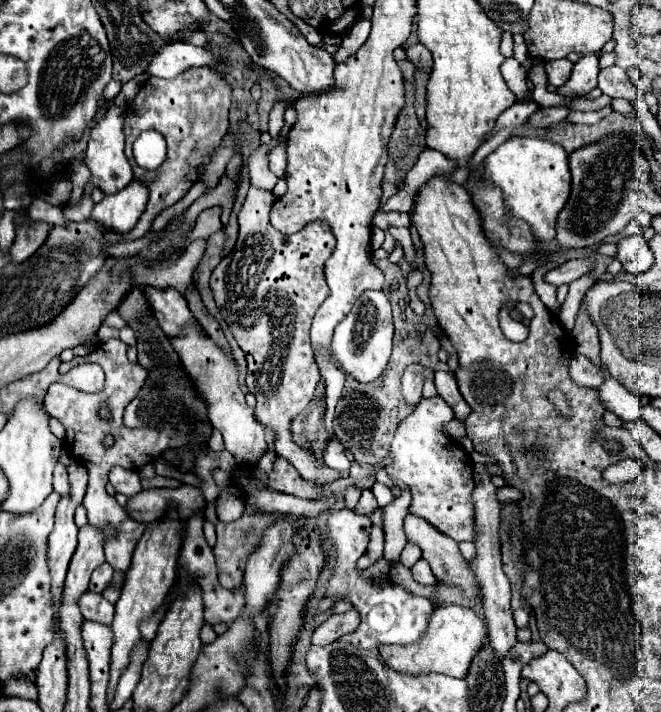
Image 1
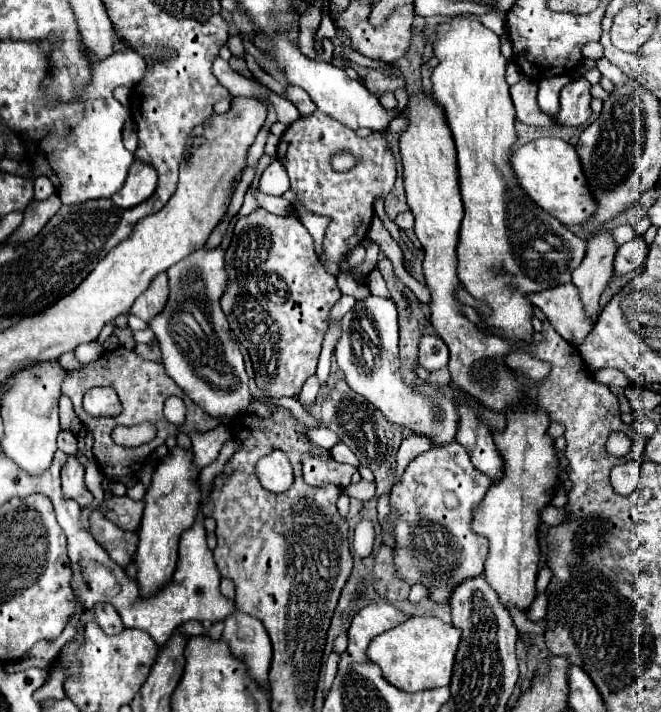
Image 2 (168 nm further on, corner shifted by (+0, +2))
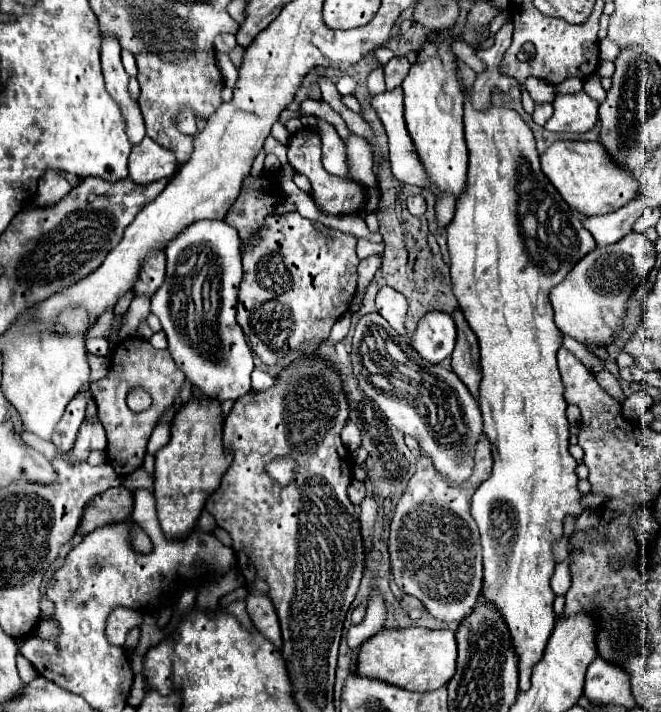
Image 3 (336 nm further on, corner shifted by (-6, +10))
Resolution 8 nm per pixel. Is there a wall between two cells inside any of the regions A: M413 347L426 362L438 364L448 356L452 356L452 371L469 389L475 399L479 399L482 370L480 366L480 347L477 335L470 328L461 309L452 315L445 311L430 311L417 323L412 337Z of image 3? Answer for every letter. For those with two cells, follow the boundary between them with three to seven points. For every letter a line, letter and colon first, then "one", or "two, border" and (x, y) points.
A: two, border (452, 315), (451, 317), (456, 328), (456, 339), (451, 352), (452, 355)

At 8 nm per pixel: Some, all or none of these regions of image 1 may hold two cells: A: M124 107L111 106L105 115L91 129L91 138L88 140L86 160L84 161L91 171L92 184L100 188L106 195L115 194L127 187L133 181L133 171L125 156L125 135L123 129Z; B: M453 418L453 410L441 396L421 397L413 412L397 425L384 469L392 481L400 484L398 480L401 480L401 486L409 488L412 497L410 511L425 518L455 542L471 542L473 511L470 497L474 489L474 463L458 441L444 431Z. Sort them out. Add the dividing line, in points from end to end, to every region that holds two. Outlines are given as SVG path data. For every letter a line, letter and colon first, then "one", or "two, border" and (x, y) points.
A: one
B: one

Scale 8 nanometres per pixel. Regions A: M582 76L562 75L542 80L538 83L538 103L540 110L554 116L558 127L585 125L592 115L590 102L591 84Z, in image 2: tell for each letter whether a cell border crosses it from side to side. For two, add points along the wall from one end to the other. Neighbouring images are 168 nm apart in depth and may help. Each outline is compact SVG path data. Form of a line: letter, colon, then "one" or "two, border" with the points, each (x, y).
A: two, border (573, 78), (559, 92), (558, 109), (554, 115)

